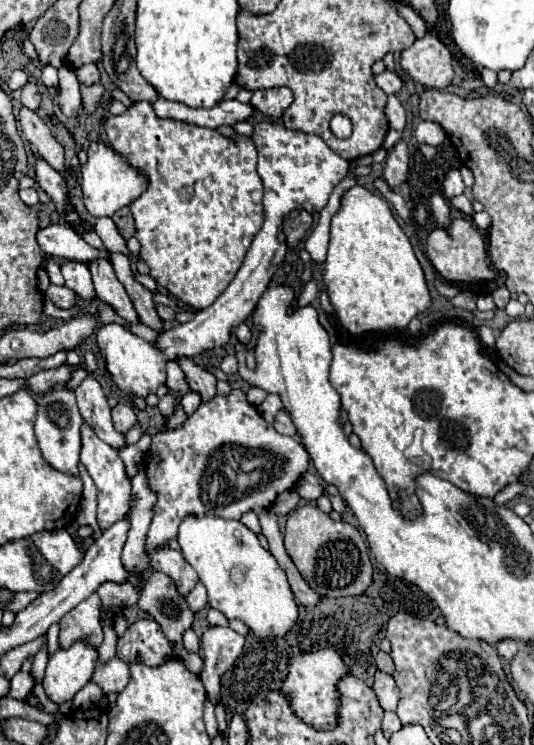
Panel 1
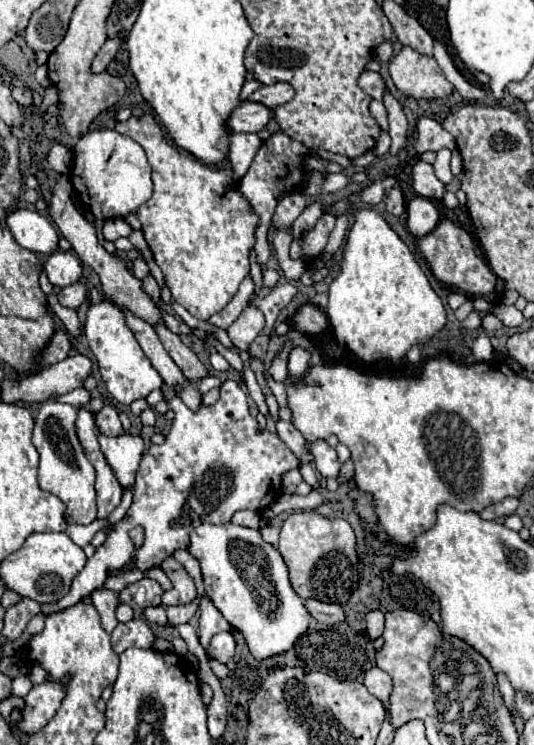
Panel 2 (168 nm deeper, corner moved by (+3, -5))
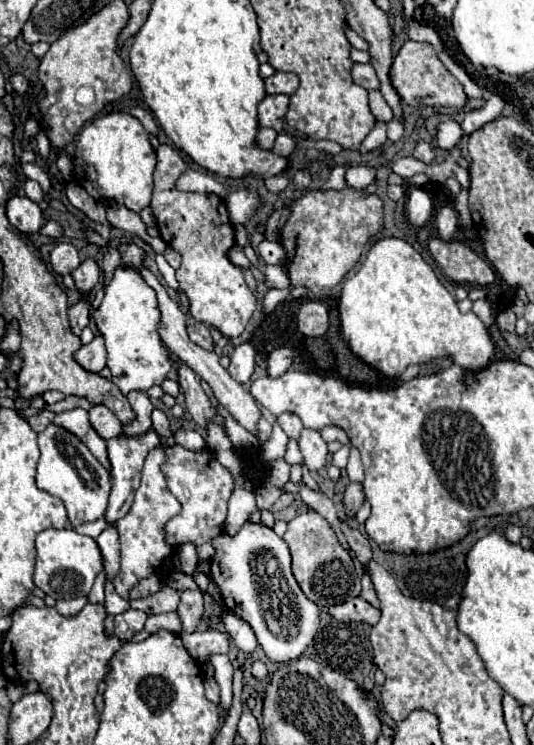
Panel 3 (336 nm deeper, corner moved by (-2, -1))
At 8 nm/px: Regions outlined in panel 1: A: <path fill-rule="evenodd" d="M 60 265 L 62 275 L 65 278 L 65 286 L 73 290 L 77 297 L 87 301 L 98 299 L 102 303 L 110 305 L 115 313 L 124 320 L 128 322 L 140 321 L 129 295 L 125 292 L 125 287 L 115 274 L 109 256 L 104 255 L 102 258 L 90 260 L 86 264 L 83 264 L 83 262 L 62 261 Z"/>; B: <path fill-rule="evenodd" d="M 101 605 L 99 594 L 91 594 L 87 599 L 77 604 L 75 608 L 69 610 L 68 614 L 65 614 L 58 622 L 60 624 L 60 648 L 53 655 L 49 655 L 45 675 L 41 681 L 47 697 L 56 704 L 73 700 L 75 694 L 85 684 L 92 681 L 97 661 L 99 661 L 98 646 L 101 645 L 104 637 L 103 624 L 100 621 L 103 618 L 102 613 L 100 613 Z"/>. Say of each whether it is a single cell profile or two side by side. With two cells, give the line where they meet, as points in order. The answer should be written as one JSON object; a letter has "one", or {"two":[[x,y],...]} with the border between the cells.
{"A":{"two":[[88,263],[87,266],[90,271],[96,298]]},"B":{"two":[[60,647],[67,647],[76,639],[87,640],[97,647]]}}

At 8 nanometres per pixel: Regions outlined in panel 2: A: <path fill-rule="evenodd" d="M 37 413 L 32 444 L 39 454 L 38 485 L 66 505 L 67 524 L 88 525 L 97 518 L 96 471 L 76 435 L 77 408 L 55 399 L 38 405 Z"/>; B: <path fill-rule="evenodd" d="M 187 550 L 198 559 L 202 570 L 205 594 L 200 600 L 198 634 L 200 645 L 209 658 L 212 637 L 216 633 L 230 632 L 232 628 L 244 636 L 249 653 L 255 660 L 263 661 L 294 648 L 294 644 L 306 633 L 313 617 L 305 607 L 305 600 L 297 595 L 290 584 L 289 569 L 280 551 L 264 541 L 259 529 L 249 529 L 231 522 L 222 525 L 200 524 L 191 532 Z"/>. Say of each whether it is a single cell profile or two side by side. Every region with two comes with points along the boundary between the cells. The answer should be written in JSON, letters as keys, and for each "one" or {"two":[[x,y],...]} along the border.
{"A":"one","B":{"two":[[205,593],[217,610],[232,627]]}}

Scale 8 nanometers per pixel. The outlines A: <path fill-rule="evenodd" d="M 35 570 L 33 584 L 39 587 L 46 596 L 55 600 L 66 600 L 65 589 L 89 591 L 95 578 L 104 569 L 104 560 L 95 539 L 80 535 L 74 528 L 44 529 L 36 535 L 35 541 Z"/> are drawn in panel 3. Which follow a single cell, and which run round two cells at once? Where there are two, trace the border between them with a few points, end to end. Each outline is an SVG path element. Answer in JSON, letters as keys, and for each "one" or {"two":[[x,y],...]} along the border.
{"A":"one"}

